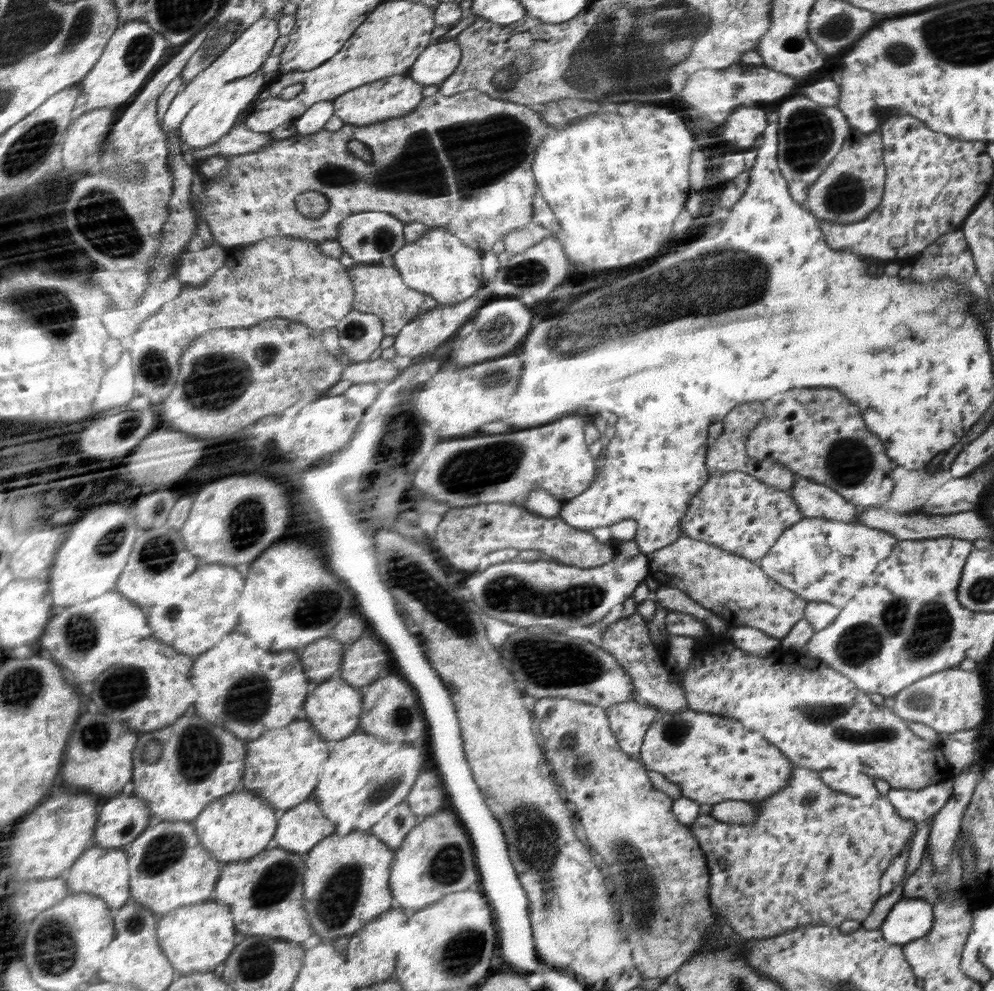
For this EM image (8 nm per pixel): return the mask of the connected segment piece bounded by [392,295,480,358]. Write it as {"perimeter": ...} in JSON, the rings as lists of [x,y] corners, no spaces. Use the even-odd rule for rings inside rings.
{"perimeter":[[[472,295],[472,300],[462,300],[460,303],[454,303],[452,305],[441,305],[434,310],[428,311],[415,319],[412,319],[403,330],[395,336],[395,342],[393,348],[396,351],[397,356],[420,356],[420,354],[430,354],[432,350],[438,347],[440,344],[448,340],[454,334],[462,332],[462,326],[466,322],[470,322],[474,314],[478,310],[478,296]]]}

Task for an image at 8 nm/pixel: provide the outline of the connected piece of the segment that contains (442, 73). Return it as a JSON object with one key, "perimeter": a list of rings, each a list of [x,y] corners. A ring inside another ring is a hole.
{"perimeter":[[[456,37],[426,48],[408,74],[418,83],[439,86],[459,65],[462,50]]]}

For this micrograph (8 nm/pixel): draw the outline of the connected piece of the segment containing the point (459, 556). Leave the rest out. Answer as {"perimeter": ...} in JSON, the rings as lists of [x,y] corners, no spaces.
{"perimeter":[[[492,502],[480,504],[470,507],[454,508],[442,518],[442,522],[438,524],[436,536],[434,536],[434,544],[436,550],[440,550],[446,560],[452,562],[452,566],[460,568],[460,570],[476,570],[478,560],[494,550],[502,550],[513,548],[520,551],[534,550],[540,554],[538,560],[550,560],[560,562],[560,564],[572,565],[578,568],[596,568],[617,558],[618,552],[616,546],[611,542],[600,542],[592,533],[586,530],[573,527],[564,522],[560,517],[542,517],[532,512],[528,512],[525,508],[511,506],[506,502]]]}

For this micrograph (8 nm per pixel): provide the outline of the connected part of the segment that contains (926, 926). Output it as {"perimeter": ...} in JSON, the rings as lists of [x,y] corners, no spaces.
{"perimeter":[[[906,896],[894,904],[879,929],[884,940],[902,947],[927,936],[932,924],[935,924],[935,908],[931,902]]]}

